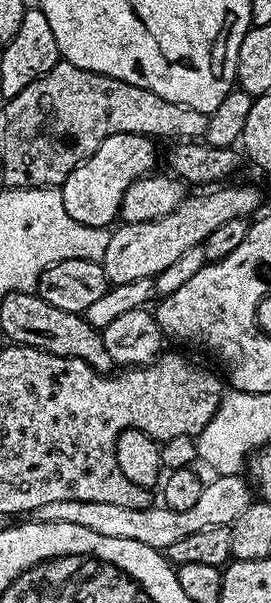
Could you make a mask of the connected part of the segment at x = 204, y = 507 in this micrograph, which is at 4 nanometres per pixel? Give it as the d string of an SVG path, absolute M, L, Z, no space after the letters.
M243 475L216 476L204 485L198 503L190 506L190 510L170 510L163 506L149 506L142 510L130 510L130 506L113 506L111 502L50 502L50 506L42 506L34 513L37 521L70 522L74 526L86 526L86 530L94 530L94 534L106 534L106 538L130 538L134 542L142 542L142 546L150 546L157 550L167 550L174 542L195 534L198 530L206 530L210 526L231 526L254 502L254 492L249 481Z

